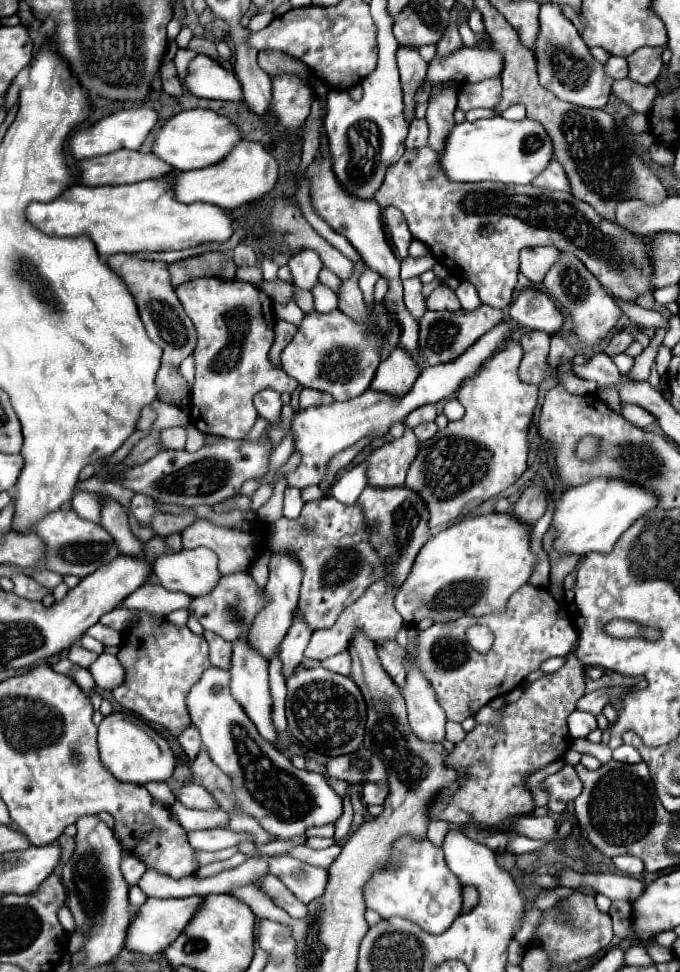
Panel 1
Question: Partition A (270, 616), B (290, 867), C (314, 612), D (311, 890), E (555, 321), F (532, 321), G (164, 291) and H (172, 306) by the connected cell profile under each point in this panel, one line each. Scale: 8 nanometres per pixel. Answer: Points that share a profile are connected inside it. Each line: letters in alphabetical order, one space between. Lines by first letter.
A
B D
C
E F
G H

